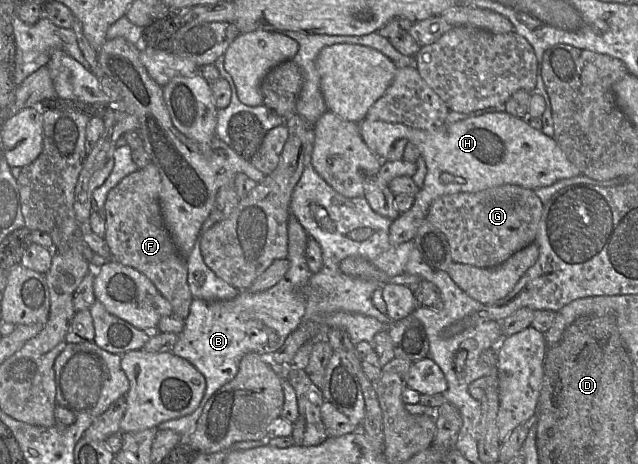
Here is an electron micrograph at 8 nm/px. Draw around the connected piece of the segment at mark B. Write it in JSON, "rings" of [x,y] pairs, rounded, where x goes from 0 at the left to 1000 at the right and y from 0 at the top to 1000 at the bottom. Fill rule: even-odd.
{"rings":[[[455,466],[451,481],[451,560],[455,573],[444,599],[423,623],[392,631],[376,627],[373,638],[362,647],[312,647],[303,644],[298,657],[298,672],[290,688],[290,703],[279,724],[279,733],[268,759],[296,778],[323,819],[320,853],[304,888],[293,897],[257,907],[246,918],[246,927],[266,925],[284,942],[295,942],[304,931],[307,912],[318,886],[320,875],[329,856],[350,830],[362,821],[373,802],[379,772],[389,761],[404,761],[420,769],[425,761],[437,752],[448,728],[466,709],[476,690],[480,647],[473,623],[480,621],[489,593],[480,567],[478,539],[484,506],[476,496],[462,466]]]}

